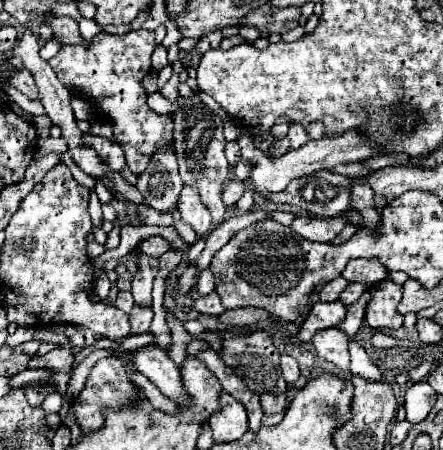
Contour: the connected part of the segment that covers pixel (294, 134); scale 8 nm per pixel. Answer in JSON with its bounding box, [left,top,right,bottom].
[288,124,310,150]

